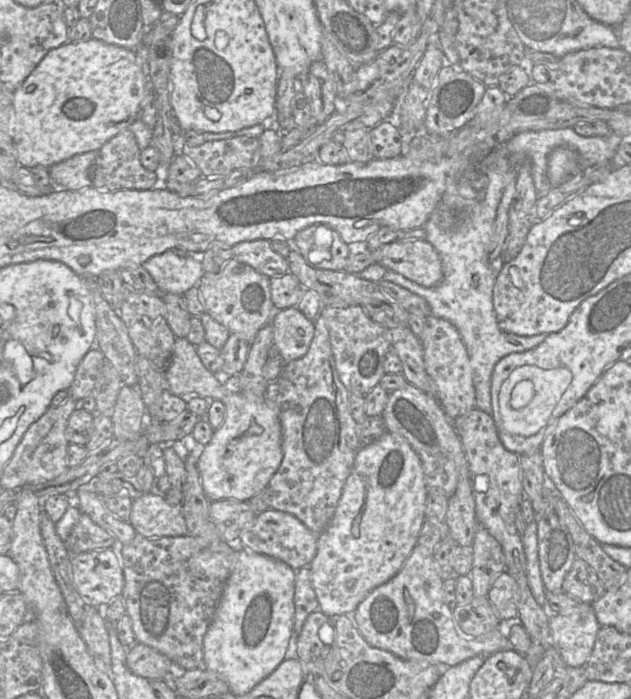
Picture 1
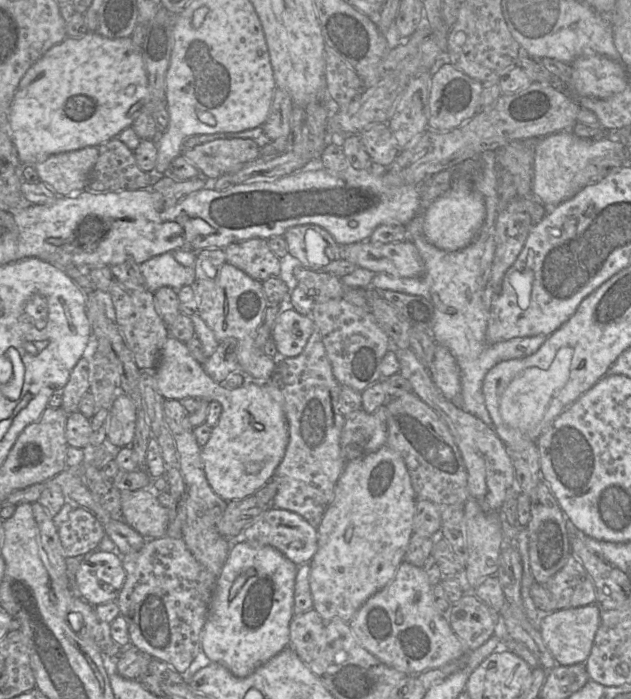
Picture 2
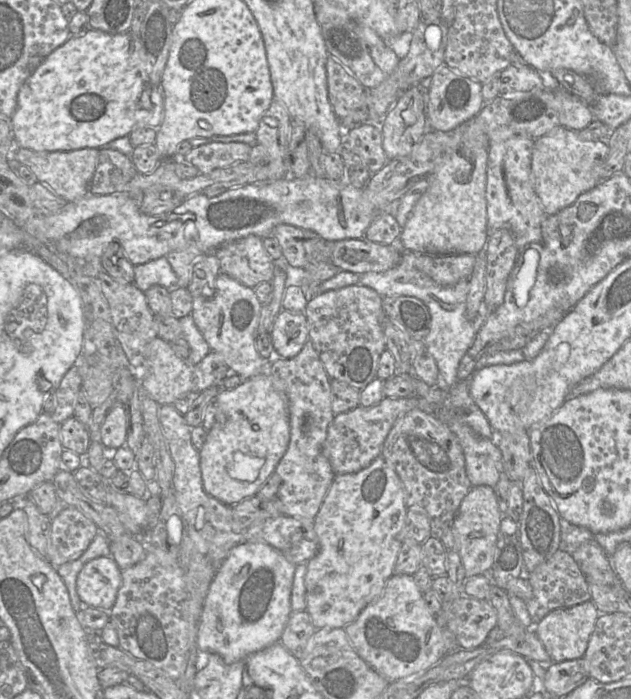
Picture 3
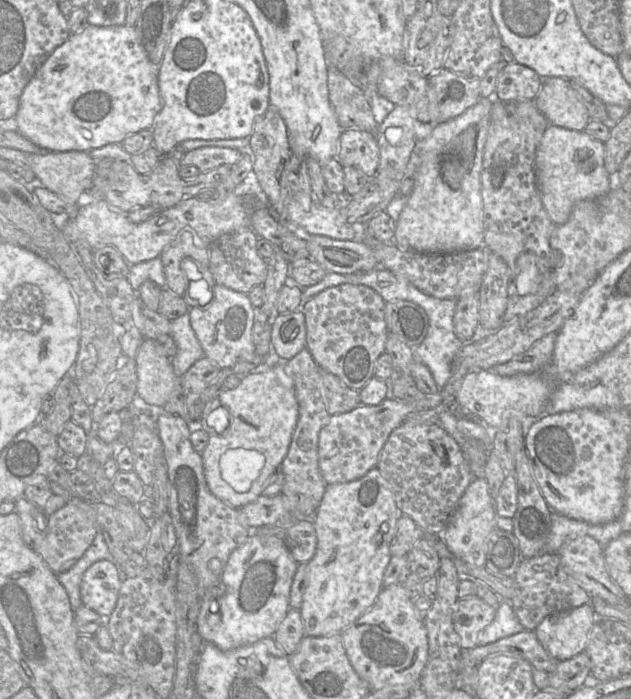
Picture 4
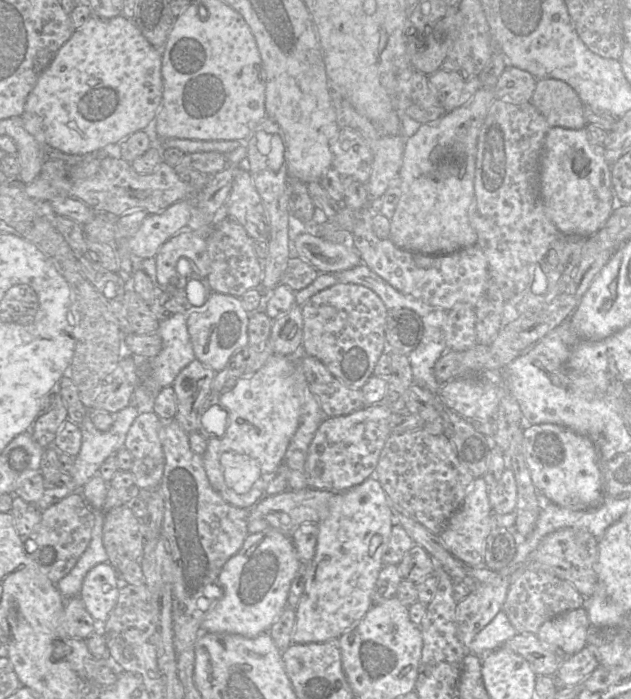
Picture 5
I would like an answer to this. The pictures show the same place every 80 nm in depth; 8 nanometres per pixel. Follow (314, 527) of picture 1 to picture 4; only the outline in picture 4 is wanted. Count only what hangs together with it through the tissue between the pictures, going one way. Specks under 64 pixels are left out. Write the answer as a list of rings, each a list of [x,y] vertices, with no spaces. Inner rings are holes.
[[[306,347],[290,360],[283,361],[283,370],[293,380],[299,416],[289,450],[279,467],[284,476],[281,493],[288,498],[294,512],[312,519],[328,486],[319,469],[318,440],[320,430],[329,423],[331,416],[322,397],[321,368]]]

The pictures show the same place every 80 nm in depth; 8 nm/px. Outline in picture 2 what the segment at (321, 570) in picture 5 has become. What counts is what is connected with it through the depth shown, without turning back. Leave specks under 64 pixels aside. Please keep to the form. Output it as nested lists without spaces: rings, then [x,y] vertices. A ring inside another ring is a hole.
[[[387,445],[346,464],[336,483],[334,499],[317,528],[318,549],[309,563],[313,609],[325,622],[340,618],[349,623],[371,596],[390,583],[404,561],[417,502],[403,458]]]

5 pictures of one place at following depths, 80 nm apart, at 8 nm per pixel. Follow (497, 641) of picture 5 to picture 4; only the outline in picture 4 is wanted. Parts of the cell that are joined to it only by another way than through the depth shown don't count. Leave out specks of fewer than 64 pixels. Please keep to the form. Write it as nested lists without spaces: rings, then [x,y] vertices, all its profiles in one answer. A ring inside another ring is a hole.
[[[503,599],[492,623],[479,632],[477,646],[493,643],[523,630],[524,627],[519,622],[510,599]]]

